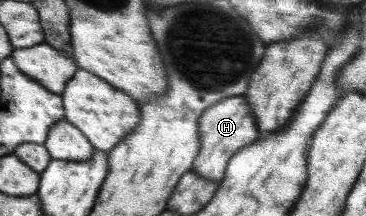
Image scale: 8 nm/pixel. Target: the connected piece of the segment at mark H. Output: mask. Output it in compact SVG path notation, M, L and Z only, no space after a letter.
M232 96L220 100L208 108L199 120L201 131L201 151L193 165L191 172L208 178L212 182L219 183L226 176L227 166L235 153L248 145L252 145L260 135L260 127L256 124L256 117L252 116L252 108L248 104L248 98Z

